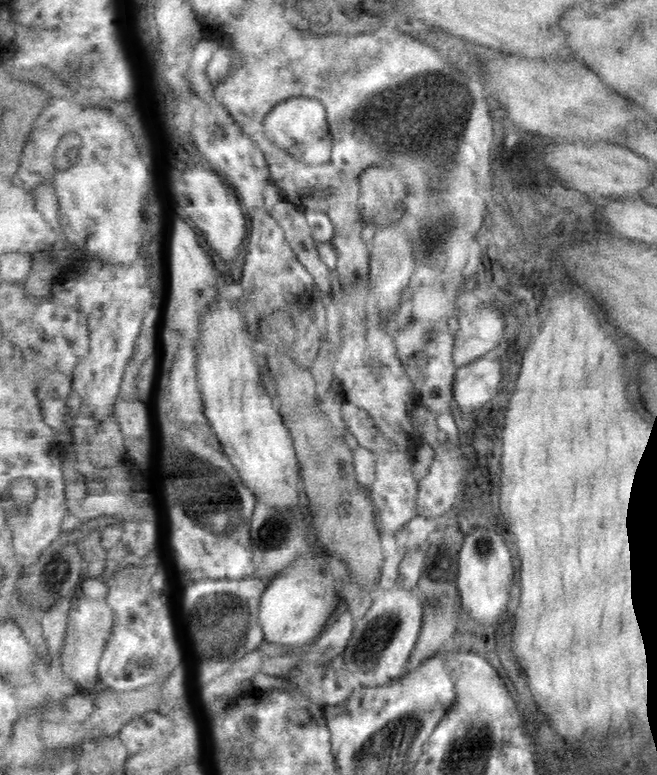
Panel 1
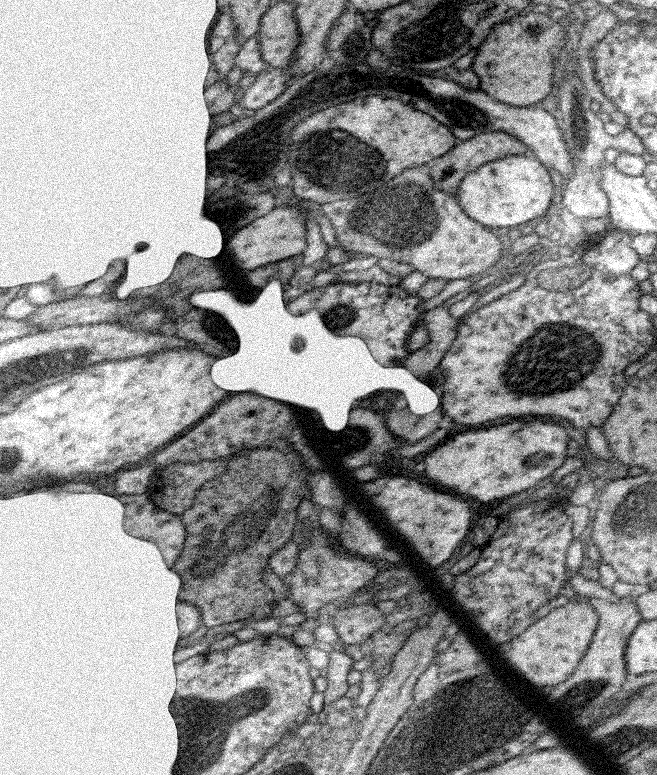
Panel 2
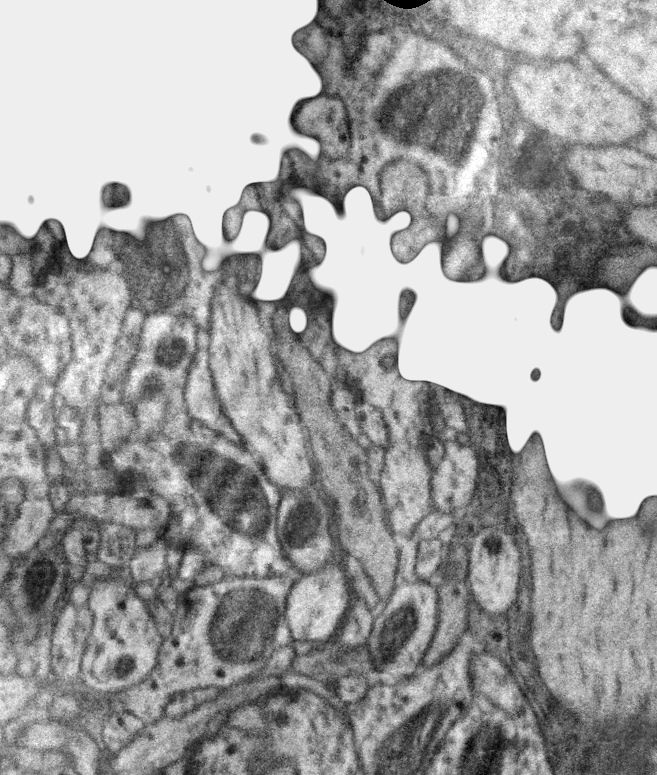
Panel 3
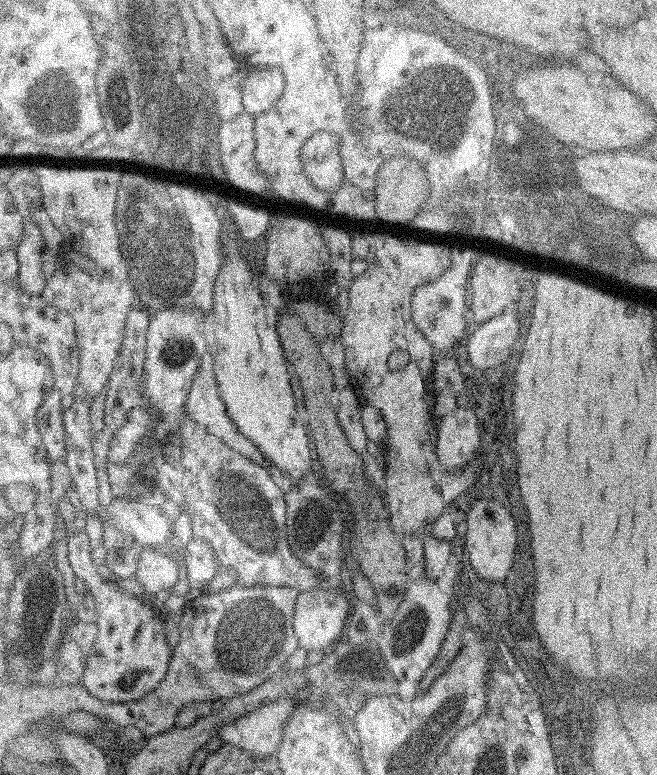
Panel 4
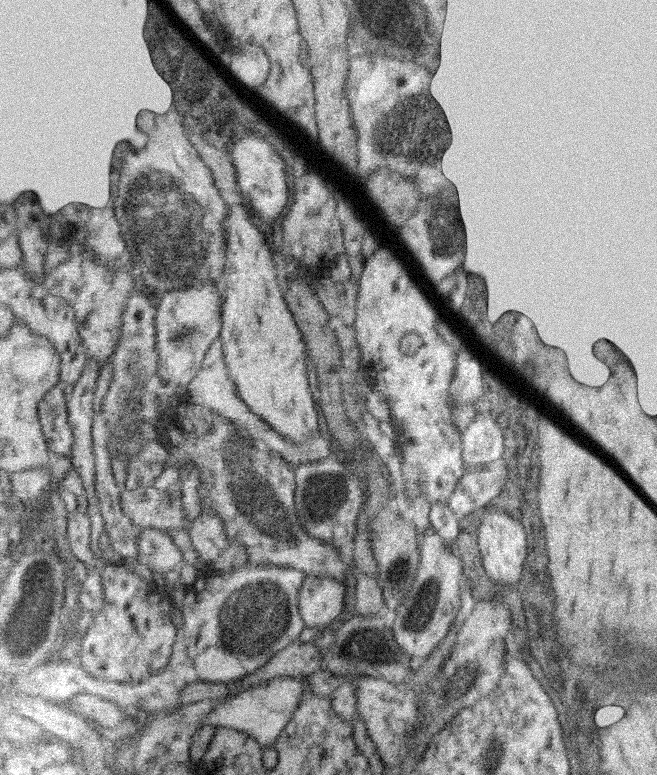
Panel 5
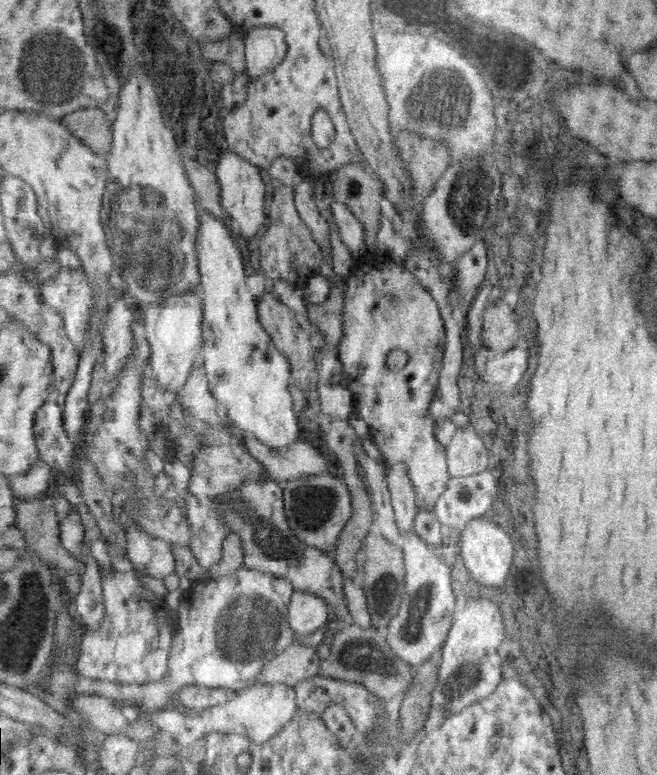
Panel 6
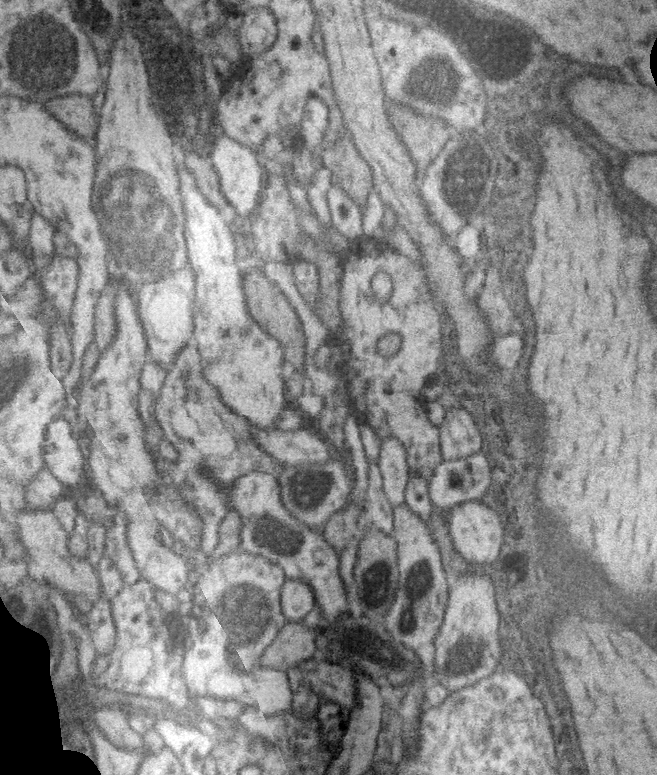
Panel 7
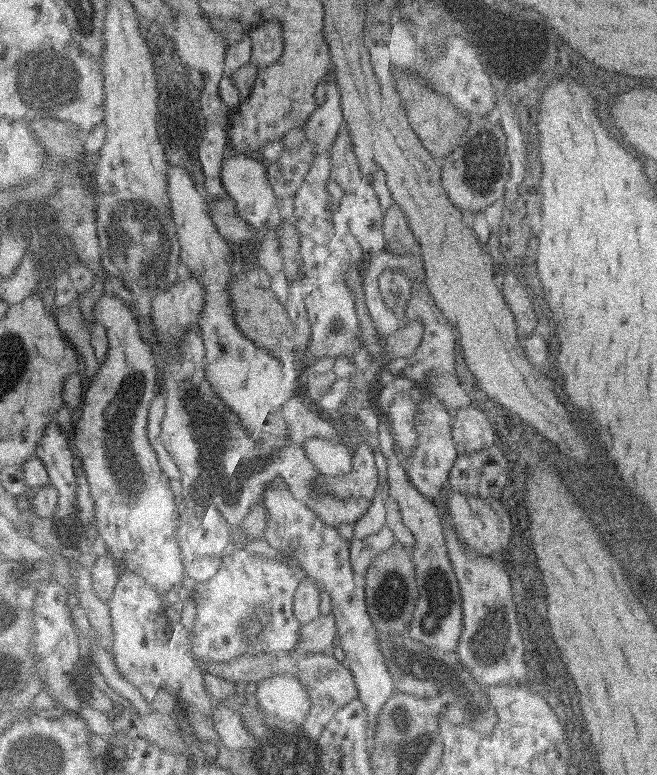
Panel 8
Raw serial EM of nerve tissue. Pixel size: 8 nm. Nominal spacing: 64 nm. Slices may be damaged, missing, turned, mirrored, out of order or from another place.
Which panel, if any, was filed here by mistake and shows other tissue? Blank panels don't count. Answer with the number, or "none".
2

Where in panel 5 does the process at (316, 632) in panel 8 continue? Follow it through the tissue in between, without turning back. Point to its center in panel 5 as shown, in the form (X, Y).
(167, 741)

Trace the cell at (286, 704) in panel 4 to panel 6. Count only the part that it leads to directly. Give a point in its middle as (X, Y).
(262, 712)

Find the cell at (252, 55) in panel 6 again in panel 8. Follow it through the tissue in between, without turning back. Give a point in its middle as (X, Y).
(268, 39)

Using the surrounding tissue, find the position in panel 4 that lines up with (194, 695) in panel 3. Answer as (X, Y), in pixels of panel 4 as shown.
(199, 708)

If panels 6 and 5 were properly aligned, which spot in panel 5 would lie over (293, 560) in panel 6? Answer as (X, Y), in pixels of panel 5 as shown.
(304, 549)

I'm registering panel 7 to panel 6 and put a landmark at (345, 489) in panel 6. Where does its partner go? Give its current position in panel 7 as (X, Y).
(337, 475)

